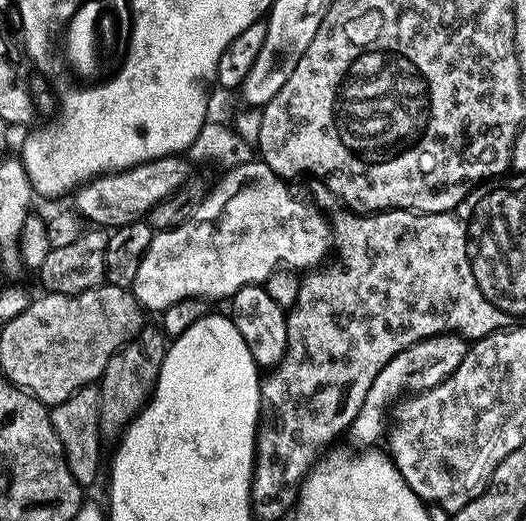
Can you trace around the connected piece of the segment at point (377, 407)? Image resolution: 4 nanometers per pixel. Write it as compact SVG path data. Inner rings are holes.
M461 334L432 336L420 340L418 344L413 344L395 358L391 358L391 362L387 362L387 366L383 366L383 370L375 374L375 382L371 382L371 390L367 390L367 398L363 398L363 406L359 406L359 414L355 414L353 419L351 433L353 432L354 438L361 443L358 445L373 446L378 443L376 440L380 436L382 439L387 409L394 402L400 401L406 394L416 394L425 391L426 388L433 388L436 384L442 384L471 350L470 345L465 343L467 343L466 337ZM381 423L383 423L382 428Z

